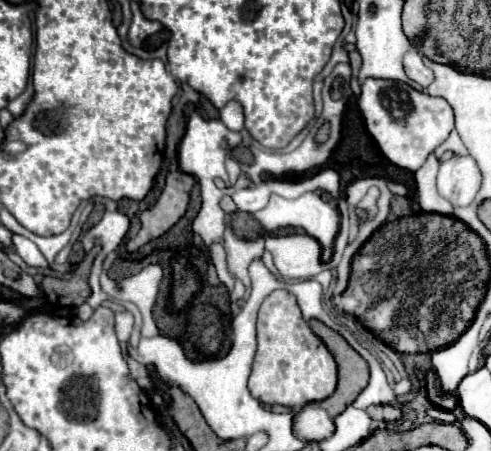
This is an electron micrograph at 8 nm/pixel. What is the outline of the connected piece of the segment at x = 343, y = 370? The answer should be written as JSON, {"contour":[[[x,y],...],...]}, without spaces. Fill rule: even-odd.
{"contour":[[[310,320],[310,328],[328,346],[338,364],[338,386],[332,396],[320,402],[322,408],[336,418],[368,384],[368,364],[336,330],[328,328],[324,322]]]}

